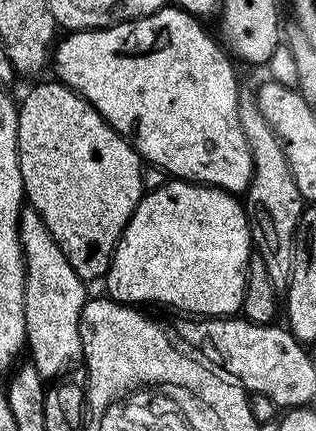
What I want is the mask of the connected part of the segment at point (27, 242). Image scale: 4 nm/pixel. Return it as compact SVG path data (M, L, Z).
M29 205L23 206L18 217L18 232L22 242L22 254L26 256L24 317L26 318L28 357L34 368L42 374L43 379L54 381L59 377L65 376L69 372L66 370L73 363L81 364L83 362L84 319L82 323L82 310L85 312L88 307L87 284L76 273L76 269L72 269L72 265L68 265L68 257L64 257L60 245L56 245L56 237L52 237L52 233L48 233L48 225L44 225L40 213L36 213L33 207Z

